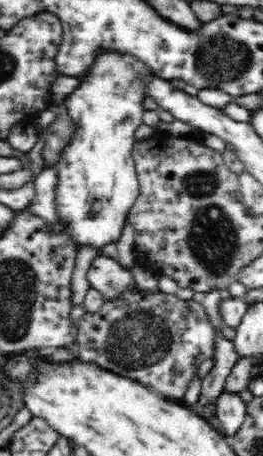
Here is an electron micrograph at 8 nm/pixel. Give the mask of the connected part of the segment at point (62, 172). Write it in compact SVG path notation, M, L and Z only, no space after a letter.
M99 46L92 53L88 66L76 78L75 89L69 91L61 102L62 111L74 124L74 134L71 144L66 147L61 164L56 167L59 170L59 185L55 202L59 222L67 222L65 232L69 232L77 240L77 245L89 242L99 249L105 243L119 239L123 223L128 218L129 207L133 205L135 196L139 195L132 157L136 143L135 131L143 123L143 112L146 110L143 101L148 96L149 85L160 77L137 54L111 46Z

